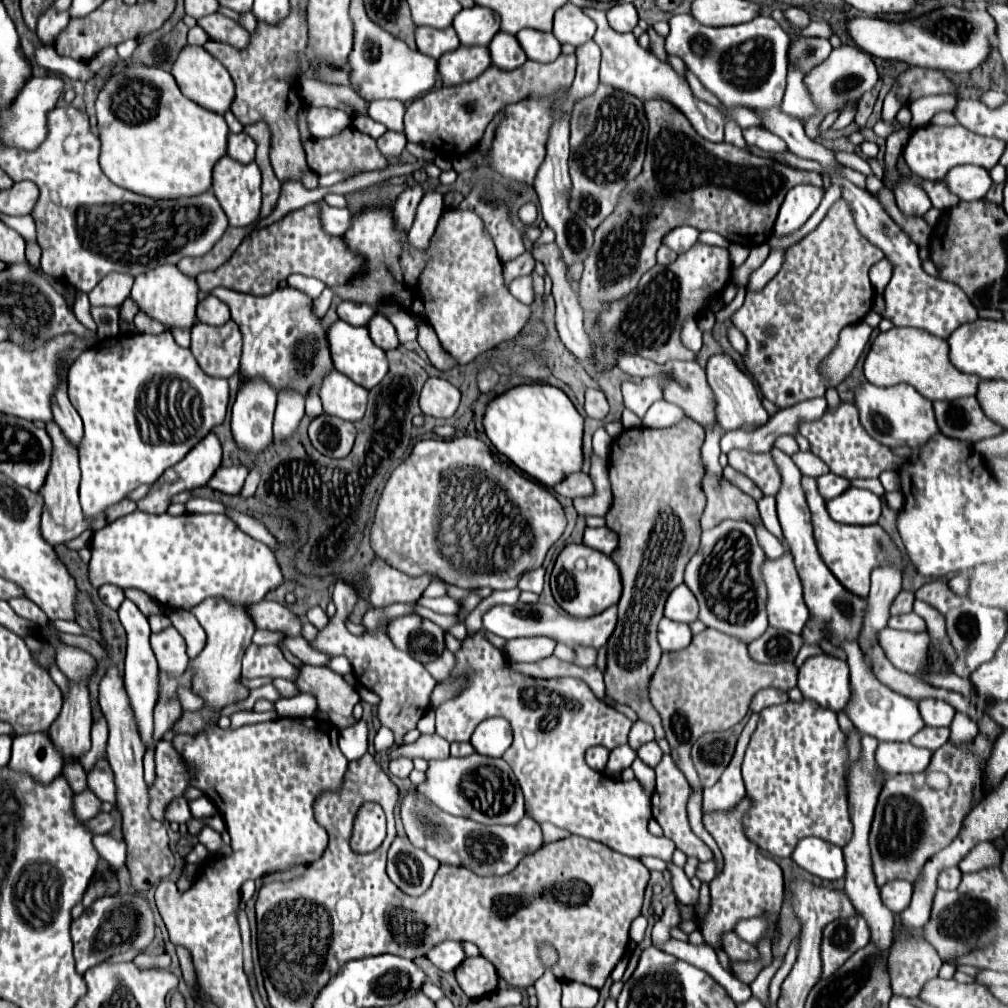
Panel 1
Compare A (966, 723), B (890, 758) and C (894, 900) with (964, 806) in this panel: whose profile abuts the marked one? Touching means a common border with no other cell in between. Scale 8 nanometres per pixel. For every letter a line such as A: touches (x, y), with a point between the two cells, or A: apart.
A: touches (964, 740)
B: touches (912, 772)
C: touches (897, 879)

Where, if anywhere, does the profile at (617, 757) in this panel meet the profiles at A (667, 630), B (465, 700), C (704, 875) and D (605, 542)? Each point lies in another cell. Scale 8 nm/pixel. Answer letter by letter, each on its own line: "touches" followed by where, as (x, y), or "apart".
A: apart
B: touches (618, 745)
C: apart
D: apart

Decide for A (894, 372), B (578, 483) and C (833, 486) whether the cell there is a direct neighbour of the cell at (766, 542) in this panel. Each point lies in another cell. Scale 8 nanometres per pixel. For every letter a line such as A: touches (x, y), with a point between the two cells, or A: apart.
A: apart
B: apart
C: apart

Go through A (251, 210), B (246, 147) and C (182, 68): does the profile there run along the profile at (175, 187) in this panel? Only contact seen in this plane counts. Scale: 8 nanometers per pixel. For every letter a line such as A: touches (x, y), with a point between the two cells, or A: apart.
A: touches (213, 169)
B: touches (227, 143)
C: touches (191, 99)

